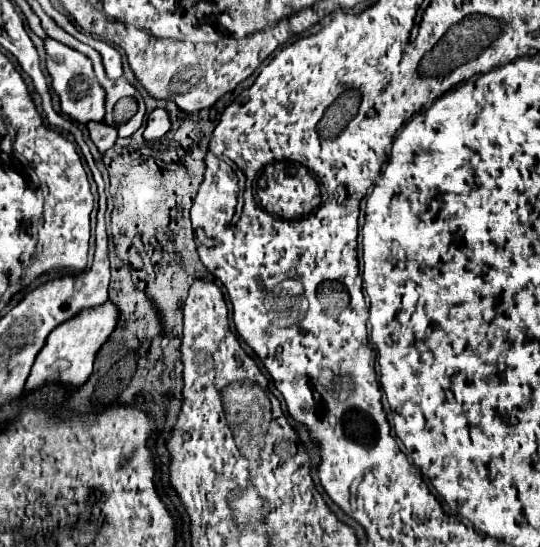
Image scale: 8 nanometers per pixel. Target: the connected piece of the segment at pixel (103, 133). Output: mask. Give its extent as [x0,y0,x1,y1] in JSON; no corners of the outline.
[87,121,117,153]

